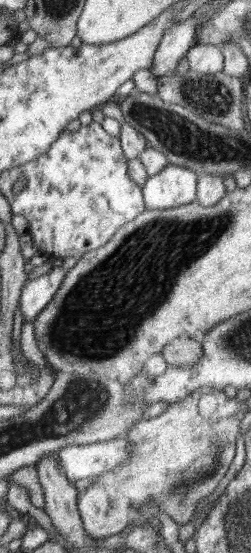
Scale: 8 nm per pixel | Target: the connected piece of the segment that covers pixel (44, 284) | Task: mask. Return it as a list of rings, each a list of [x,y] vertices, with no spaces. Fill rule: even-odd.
[[[66,258],[62,267],[53,267],[50,273],[40,275],[26,284],[23,287],[19,303],[22,315],[24,315],[24,323],[32,322],[36,319],[38,313],[46,307],[53,295],[60,289],[66,273],[74,267],[79,259]]]

